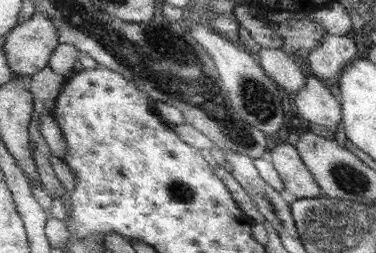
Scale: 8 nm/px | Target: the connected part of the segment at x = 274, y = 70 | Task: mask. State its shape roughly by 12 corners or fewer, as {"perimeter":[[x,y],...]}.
{"perimeter":[[261,47],[263,70],[292,99],[305,76],[289,56]]}

